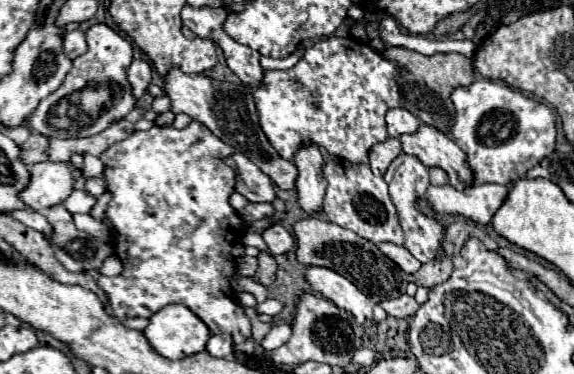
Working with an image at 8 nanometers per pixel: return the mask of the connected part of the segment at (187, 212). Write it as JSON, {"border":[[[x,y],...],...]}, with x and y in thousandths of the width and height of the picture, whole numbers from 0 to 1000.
{"border":[[[336,321],[319,348],[267,337],[256,353],[235,353],[172,417],[183,439],[186,503],[197,513],[183,578],[200,615],[200,684],[211,690],[214,727],[207,738],[176,738],[169,754],[186,781],[200,850],[263,850],[291,813],[319,813],[361,866],[368,893],[399,893],[406,925],[437,904],[434,850],[402,781],[402,743],[409,733],[402,663],[427,626],[420,578],[399,545],[399,524],[409,508],[409,465],[389,428],[406,406],[350,326]]]}

